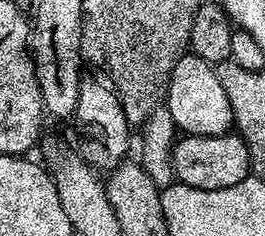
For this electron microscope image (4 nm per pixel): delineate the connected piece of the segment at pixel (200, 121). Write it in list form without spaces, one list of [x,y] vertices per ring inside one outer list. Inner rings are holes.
[[[193,54],[181,55],[180,61],[174,66],[171,76],[166,85],[166,97],[168,96],[168,116],[173,120],[181,133],[190,136],[226,136],[233,131],[232,107],[230,98],[226,98],[226,90],[218,78],[215,67],[211,63]]]

